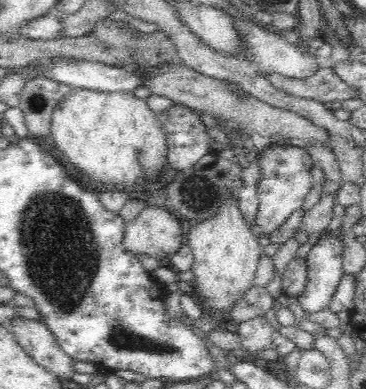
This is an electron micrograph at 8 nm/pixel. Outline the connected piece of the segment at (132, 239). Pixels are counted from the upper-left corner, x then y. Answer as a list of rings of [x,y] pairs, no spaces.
[[[145,206],[134,221],[126,225],[125,250],[149,255],[162,265],[181,247],[181,223],[163,207]]]

